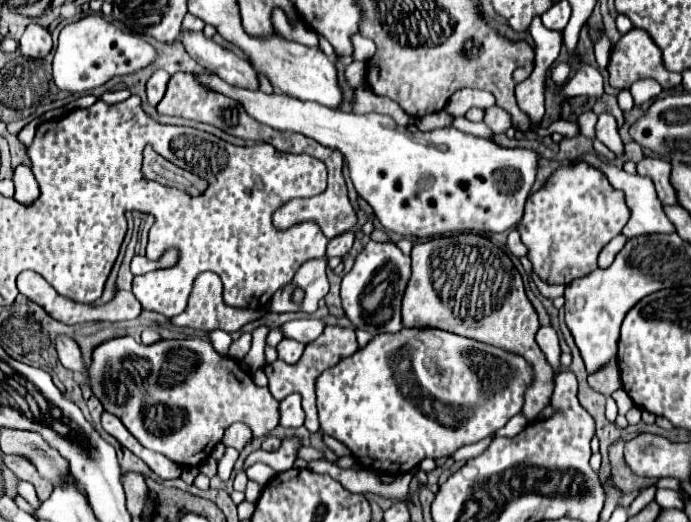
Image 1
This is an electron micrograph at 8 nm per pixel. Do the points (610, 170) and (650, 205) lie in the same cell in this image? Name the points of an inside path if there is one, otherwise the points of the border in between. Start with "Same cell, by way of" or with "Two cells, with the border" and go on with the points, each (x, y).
Same cell, by way of (628, 186)

